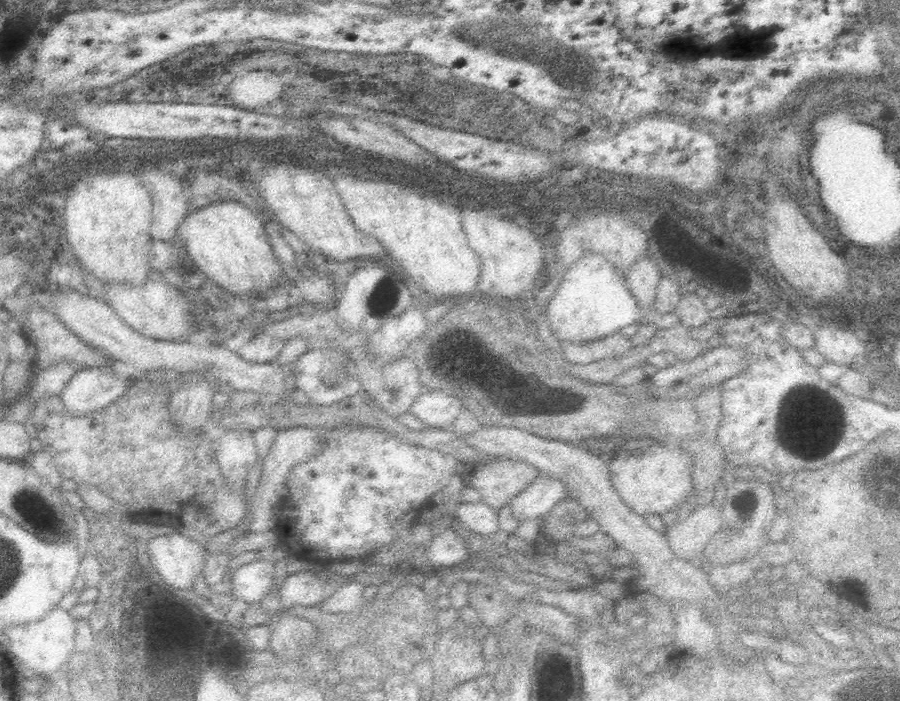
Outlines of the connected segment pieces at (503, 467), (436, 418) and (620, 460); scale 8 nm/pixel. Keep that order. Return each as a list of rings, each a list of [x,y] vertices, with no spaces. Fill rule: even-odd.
[[[498,458],[494,462],[488,462],[488,464],[476,464],[474,468],[474,478],[470,482],[472,488],[476,488],[484,502],[488,506],[492,506],[494,510],[500,510],[502,506],[506,506],[520,490],[524,490],[536,476],[536,468],[530,466],[530,464],[522,464],[522,462],[516,462],[516,460],[508,460],[508,458]]]
[[[442,390],[422,394],[410,408],[410,412],[428,426],[446,428],[462,412],[462,402],[458,396],[446,394]]]
[[[652,444],[644,454],[620,452],[610,462],[610,478],[624,504],[638,514],[664,514],[692,492],[692,456],[682,448]]]

